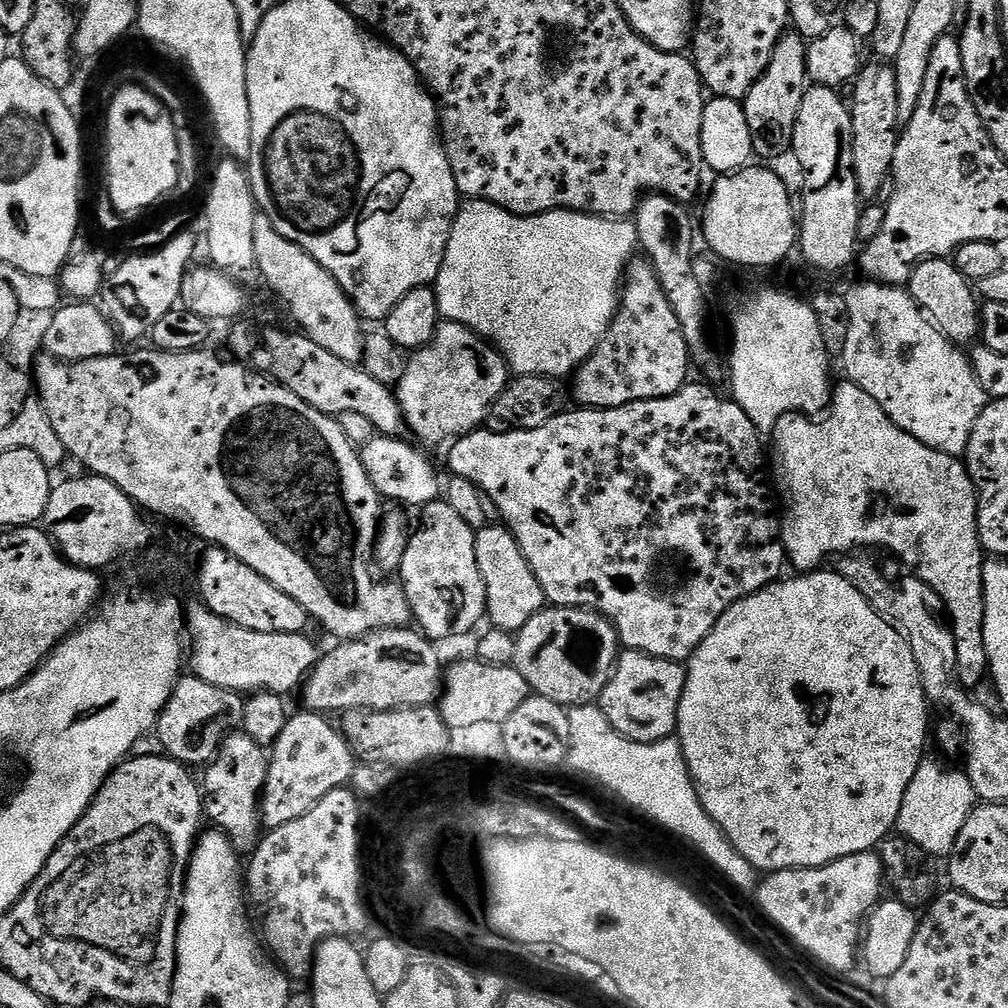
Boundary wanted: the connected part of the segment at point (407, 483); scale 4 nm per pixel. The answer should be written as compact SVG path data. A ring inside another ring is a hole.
M377 434L359 449L360 460L370 482L385 501L397 500L400 503L397 505L400 506L432 504L435 500L441 499L442 480L440 484L435 466L419 452L421 449L415 443L412 444L407 444L404 438Z

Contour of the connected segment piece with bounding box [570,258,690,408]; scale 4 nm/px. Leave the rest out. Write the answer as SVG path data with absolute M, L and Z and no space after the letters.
M636 258L629 263L624 273L620 306L616 309L612 325L609 326L602 342L598 342L590 358L576 369L574 379L571 381L572 388L570 384L570 392L571 395L572 392L576 395L577 405L580 408L617 408L639 400L662 398L684 387L689 379L688 364L690 365L688 343L680 328L678 318L658 282L656 271L647 259Z

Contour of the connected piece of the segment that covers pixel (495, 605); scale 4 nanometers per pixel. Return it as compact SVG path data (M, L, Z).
M485 526L479 529L474 542L474 554L478 554L478 570L482 570L482 582L486 586L486 602L488 603L486 616L489 621L492 619L493 629L515 634L522 626L526 626L526 622L530 622L530 618L534 618L534 614L544 611L546 601L542 586L538 578L534 578L534 570L530 570L530 562L526 562L515 536L508 531L507 527Z

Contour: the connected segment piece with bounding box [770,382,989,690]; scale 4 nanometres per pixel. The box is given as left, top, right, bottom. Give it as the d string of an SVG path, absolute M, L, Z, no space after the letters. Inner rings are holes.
M851 382L843 383L835 385L830 401L830 411L823 418L820 418L825 418L825 420L813 418L808 414L791 412L782 418L778 418L774 430L770 433L770 440L772 440L772 448L770 444L770 472L774 477L774 488L778 493L779 503L782 505L780 541L784 544L784 554L787 563L791 567L793 564L796 567L795 571L803 574L817 571L823 565L820 563L831 552L848 554L853 550L872 548L875 544L880 548L889 548L890 551L897 552L900 555L901 562L908 567L905 569L911 570L916 579L930 585L939 594L941 605L943 605L947 615L950 617L952 632L956 636L956 670L960 677L960 682L969 690L975 689L975 684L983 676L985 678L989 675L986 644L983 641L984 566L986 556L980 547L980 535L976 529L976 487L972 484L972 479L968 477L967 467L957 457L947 456L944 452L939 452L922 442L918 442L918 438L914 438L906 430L898 427L888 417L886 410L882 410L882 406L878 402L874 402L874 398L870 398L870 394L866 394L866 390L862 390L858 385Z

